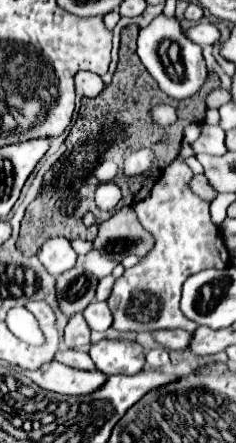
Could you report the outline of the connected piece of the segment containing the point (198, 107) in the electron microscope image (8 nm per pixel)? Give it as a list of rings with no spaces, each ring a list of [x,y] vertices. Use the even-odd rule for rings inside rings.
[[[128,25],[122,29],[122,39],[120,39],[120,61],[118,61],[118,67],[116,67],[116,73],[112,77],[112,83],[94,99],[82,99],[82,107],[80,107],[80,113],[78,113],[78,119],[74,121],[68,137],[66,137],[66,151],[64,155],[46,171],[44,175],[44,181],[42,181],[42,187],[40,187],[40,193],[38,197],[26,207],[26,215],[22,219],[22,229],[20,229],[20,239],[16,243],[18,251],[24,253],[26,257],[32,257],[38,253],[38,249],[52,237],[66,237],[66,239],[86,239],[86,241],[92,241],[98,227],[84,227],[82,223],[82,215],[86,211],[92,211],[96,215],[98,221],[104,221],[112,215],[112,211],[102,211],[96,207],[94,203],[94,191],[98,187],[98,179],[92,177],[96,167],[98,167],[98,159],[104,159],[106,153],[130,153],[130,151],[136,151],[138,147],[152,147],[156,151],[156,173],[160,173],[170,161],[176,159],[178,151],[180,151],[180,141],[182,141],[182,129],[190,123],[200,123],[204,119],[204,113],[206,113],[206,95],[216,89],[220,85],[218,77],[216,75],[208,75],[206,79],[206,87],[202,87],[198,91],[198,95],[194,95],[192,99],[184,99],[184,101],[174,101],[170,97],[166,97],[160,87],[154,83],[154,79],[150,77],[150,73],[146,71],[146,67],[142,65],[142,61],[138,59],[136,55],[136,37],[138,37],[138,25]],[[158,93],[158,103],[172,103],[176,109],[178,109],[178,121],[172,125],[172,131],[170,131],[170,139],[166,139],[164,143],[162,141],[156,141],[156,139],[162,139],[160,135],[164,135],[164,129],[156,127],[150,123],[150,107],[154,105],[154,95]]]

